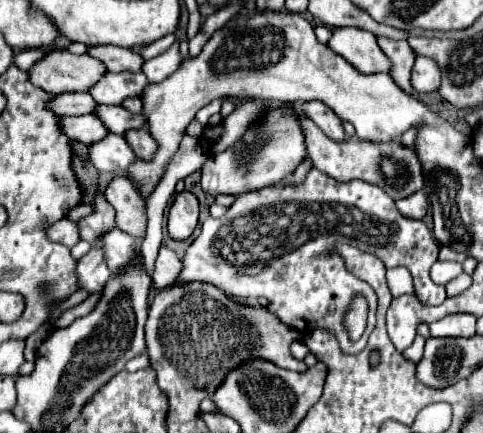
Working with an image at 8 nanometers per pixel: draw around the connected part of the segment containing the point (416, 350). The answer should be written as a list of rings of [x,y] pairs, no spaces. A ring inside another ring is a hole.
[[[415,336],[413,344],[403,352],[411,362],[419,362],[423,356],[423,346],[425,346],[425,338],[423,336]]]

